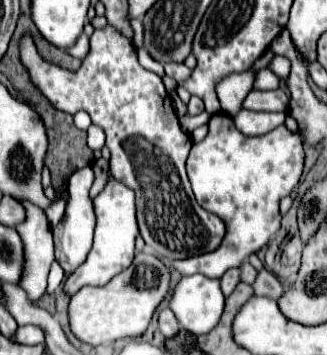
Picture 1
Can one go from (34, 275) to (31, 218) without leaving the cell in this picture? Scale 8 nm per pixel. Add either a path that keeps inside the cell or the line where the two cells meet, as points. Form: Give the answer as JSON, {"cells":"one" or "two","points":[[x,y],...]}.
{"cells":"one","points":[[32,247]]}

